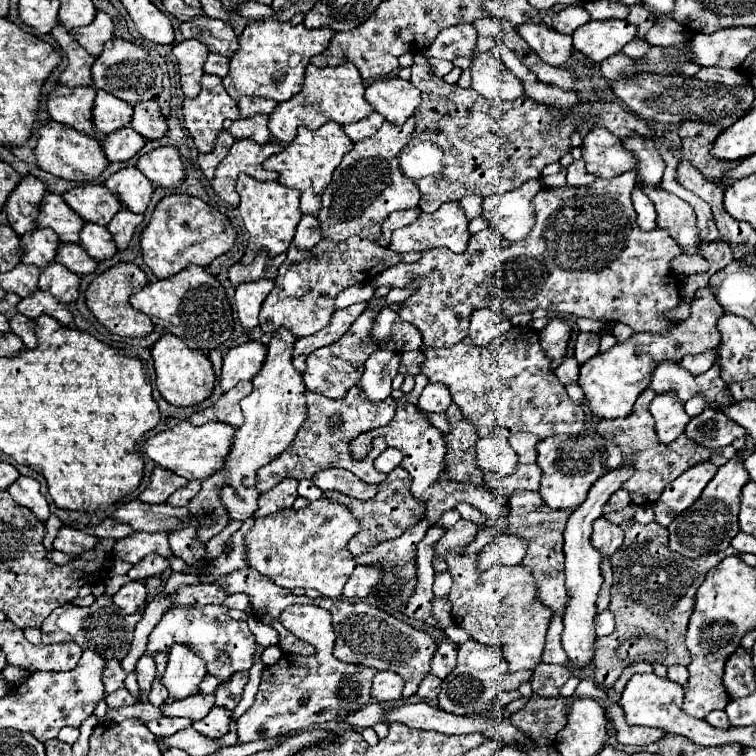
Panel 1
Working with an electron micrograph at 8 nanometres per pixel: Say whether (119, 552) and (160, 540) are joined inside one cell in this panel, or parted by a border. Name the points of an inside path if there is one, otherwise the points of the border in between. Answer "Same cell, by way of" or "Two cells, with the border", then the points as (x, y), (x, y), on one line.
Same cell, by way of (124, 550), (140, 546)

